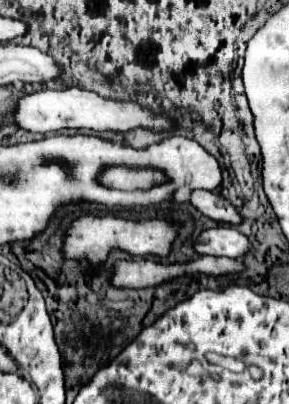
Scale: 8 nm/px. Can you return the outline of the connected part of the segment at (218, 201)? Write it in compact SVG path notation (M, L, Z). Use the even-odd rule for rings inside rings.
M194 191L192 195L192 205L198 207L204 215L208 215L214 221L222 221L222 223L230 223L234 227L238 227L244 219L240 215L240 211L222 195L216 193L208 193L208 191Z

